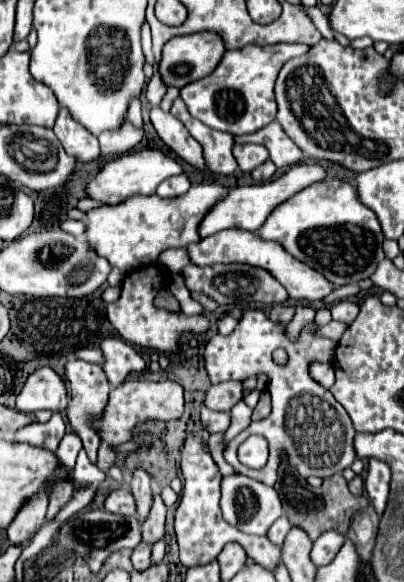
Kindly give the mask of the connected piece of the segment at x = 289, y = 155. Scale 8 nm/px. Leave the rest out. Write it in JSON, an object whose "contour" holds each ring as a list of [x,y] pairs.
{"contour":[[[271,121],[267,127],[259,129],[257,133],[251,135],[241,135],[235,137],[237,143],[259,143],[265,145],[269,149],[271,161],[277,167],[291,167],[293,163],[303,161],[303,153],[299,151],[299,147],[295,147],[295,143],[291,143],[289,135],[283,131],[283,127],[279,127],[277,121]]]}

